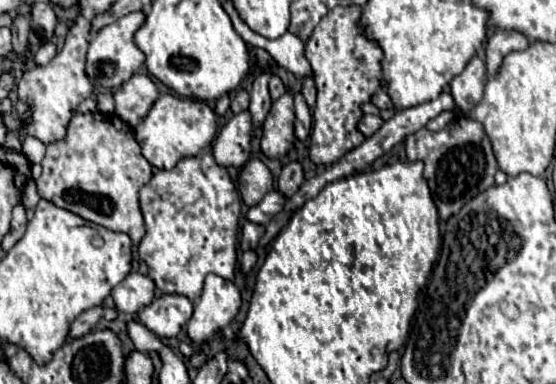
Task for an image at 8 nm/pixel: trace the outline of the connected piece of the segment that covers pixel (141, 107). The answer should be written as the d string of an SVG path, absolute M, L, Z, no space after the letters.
M135 73L127 83L113 89L115 99L115 113L131 127L137 127L145 115L149 113L151 105L157 101L159 91L149 75Z

